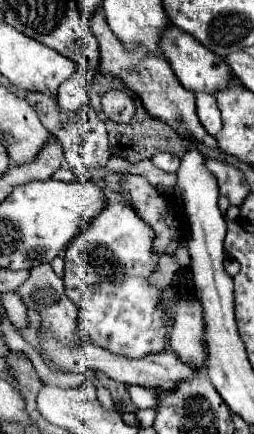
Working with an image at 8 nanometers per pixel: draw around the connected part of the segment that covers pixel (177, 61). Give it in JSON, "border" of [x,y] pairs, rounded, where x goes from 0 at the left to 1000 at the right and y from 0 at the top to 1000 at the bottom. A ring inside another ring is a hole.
{"border":[[[677,58],[677,71],[646,81],[646,131],[669,141],[669,154],[685,159],[701,187],[724,196],[724,205],[764,210],[764,214],[858,214],[898,196],[898,173],[906,154],[890,150],[882,136],[819,118],[795,99],[780,99],[756,81],[709,71],[693,58]]]}

